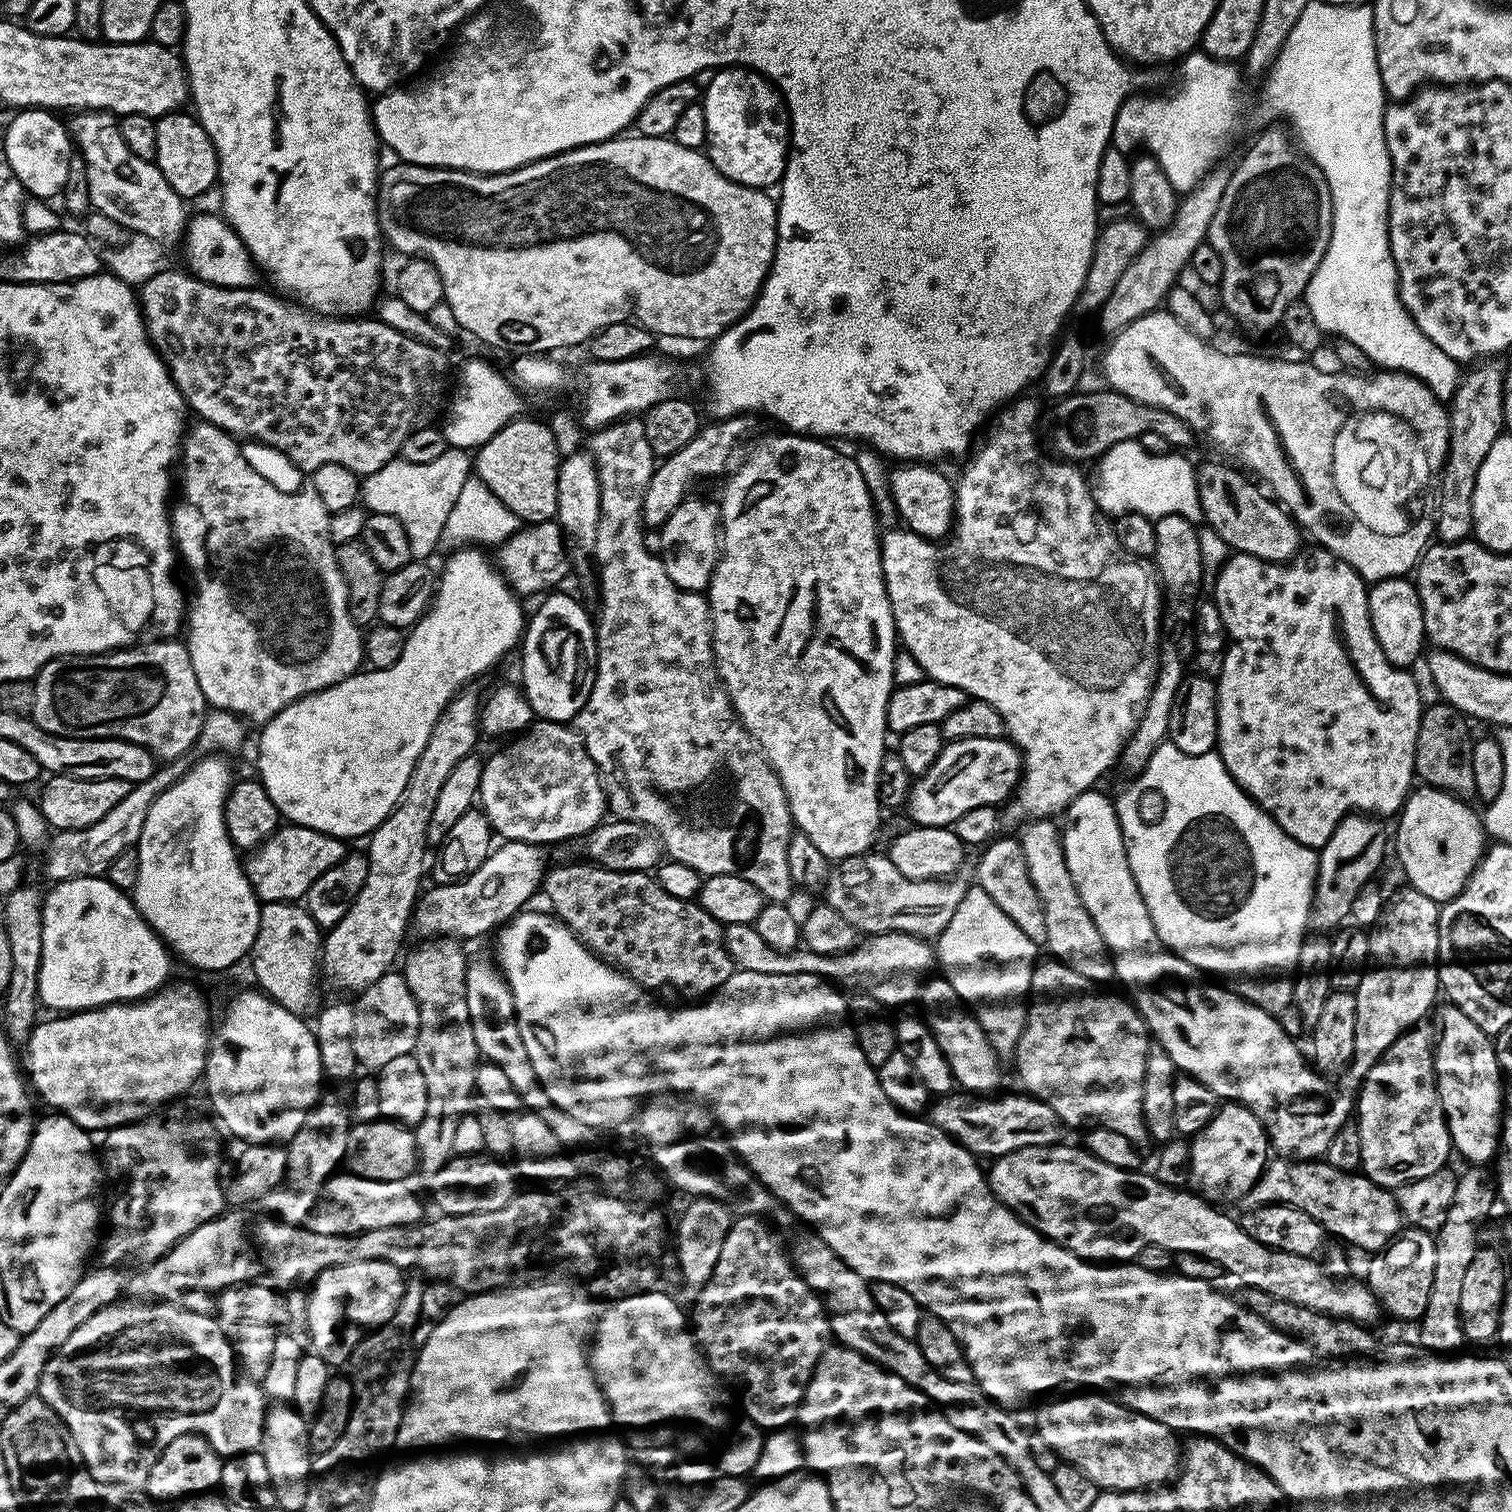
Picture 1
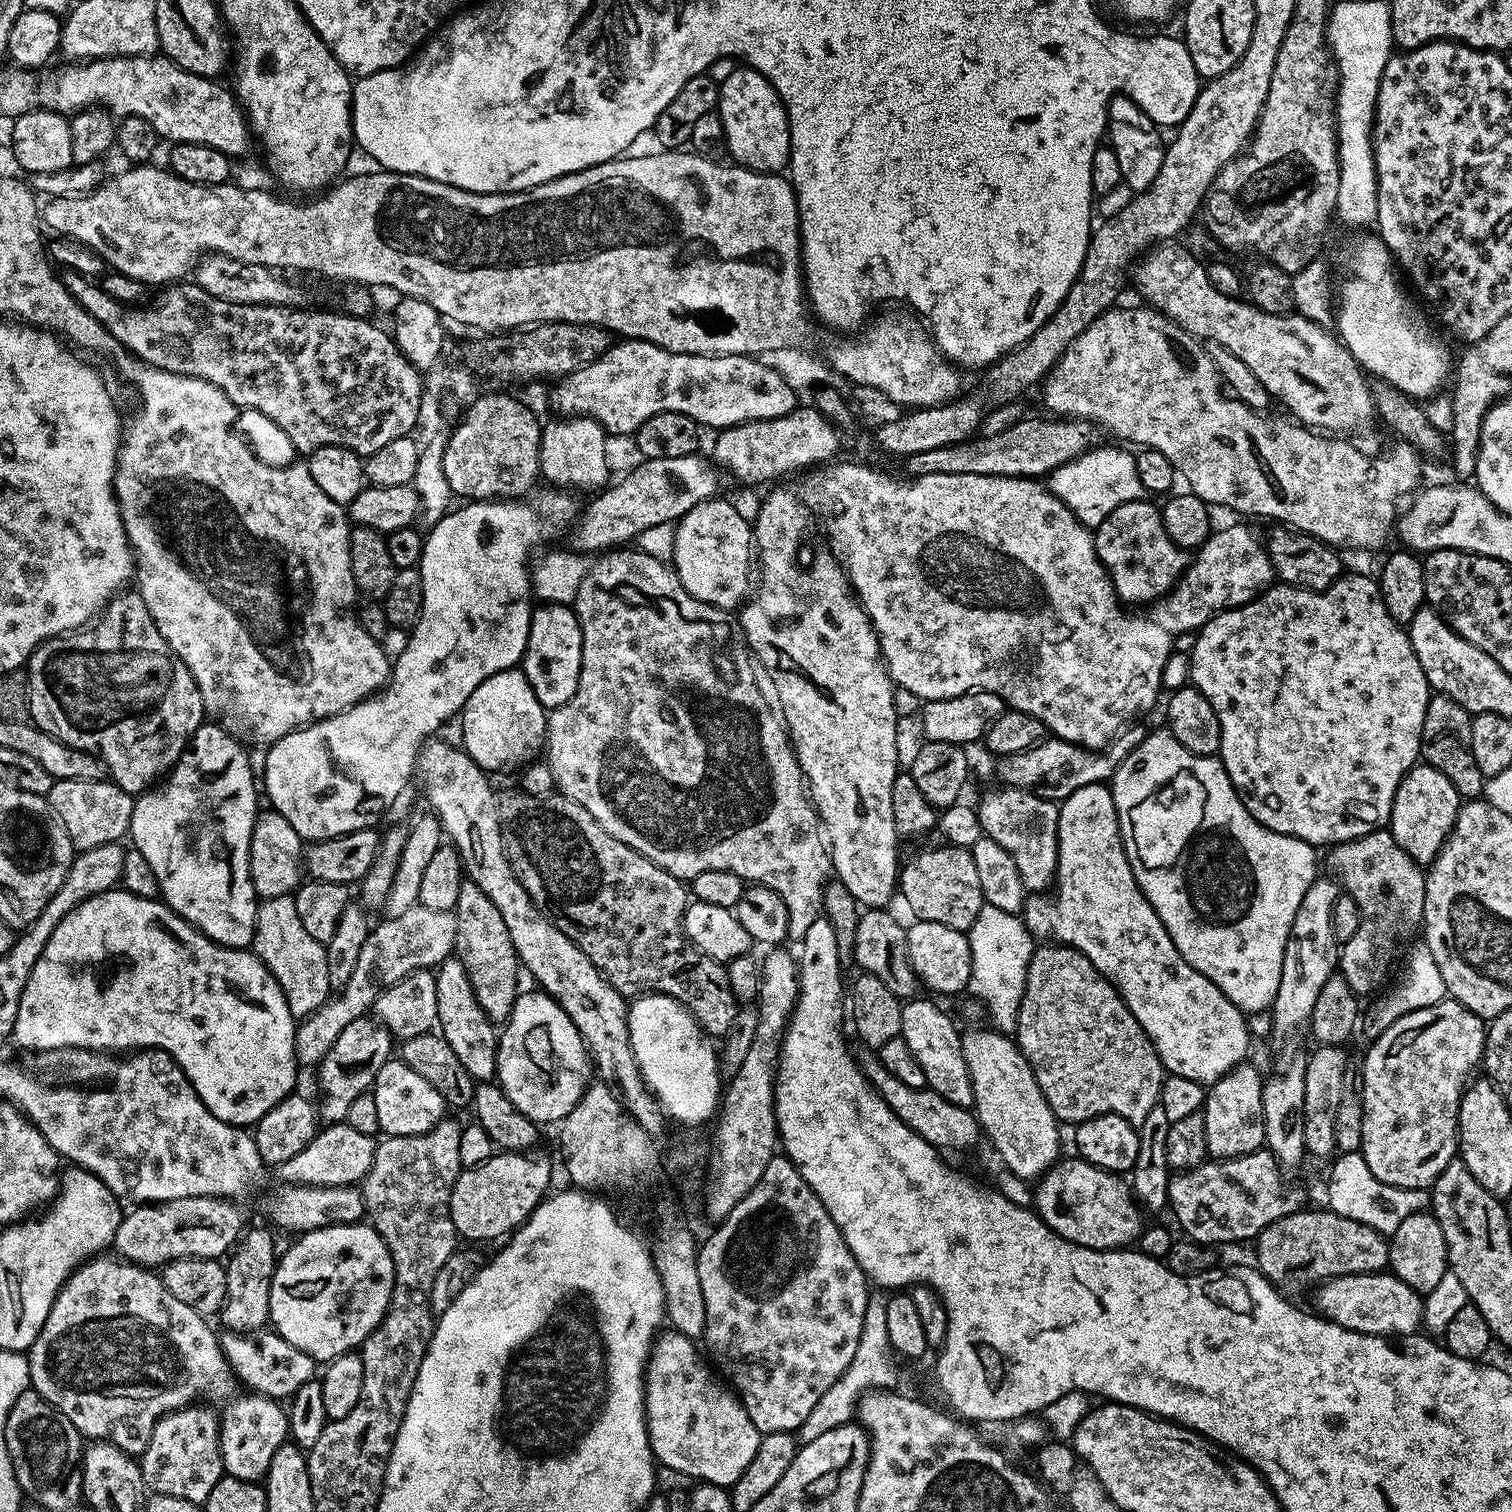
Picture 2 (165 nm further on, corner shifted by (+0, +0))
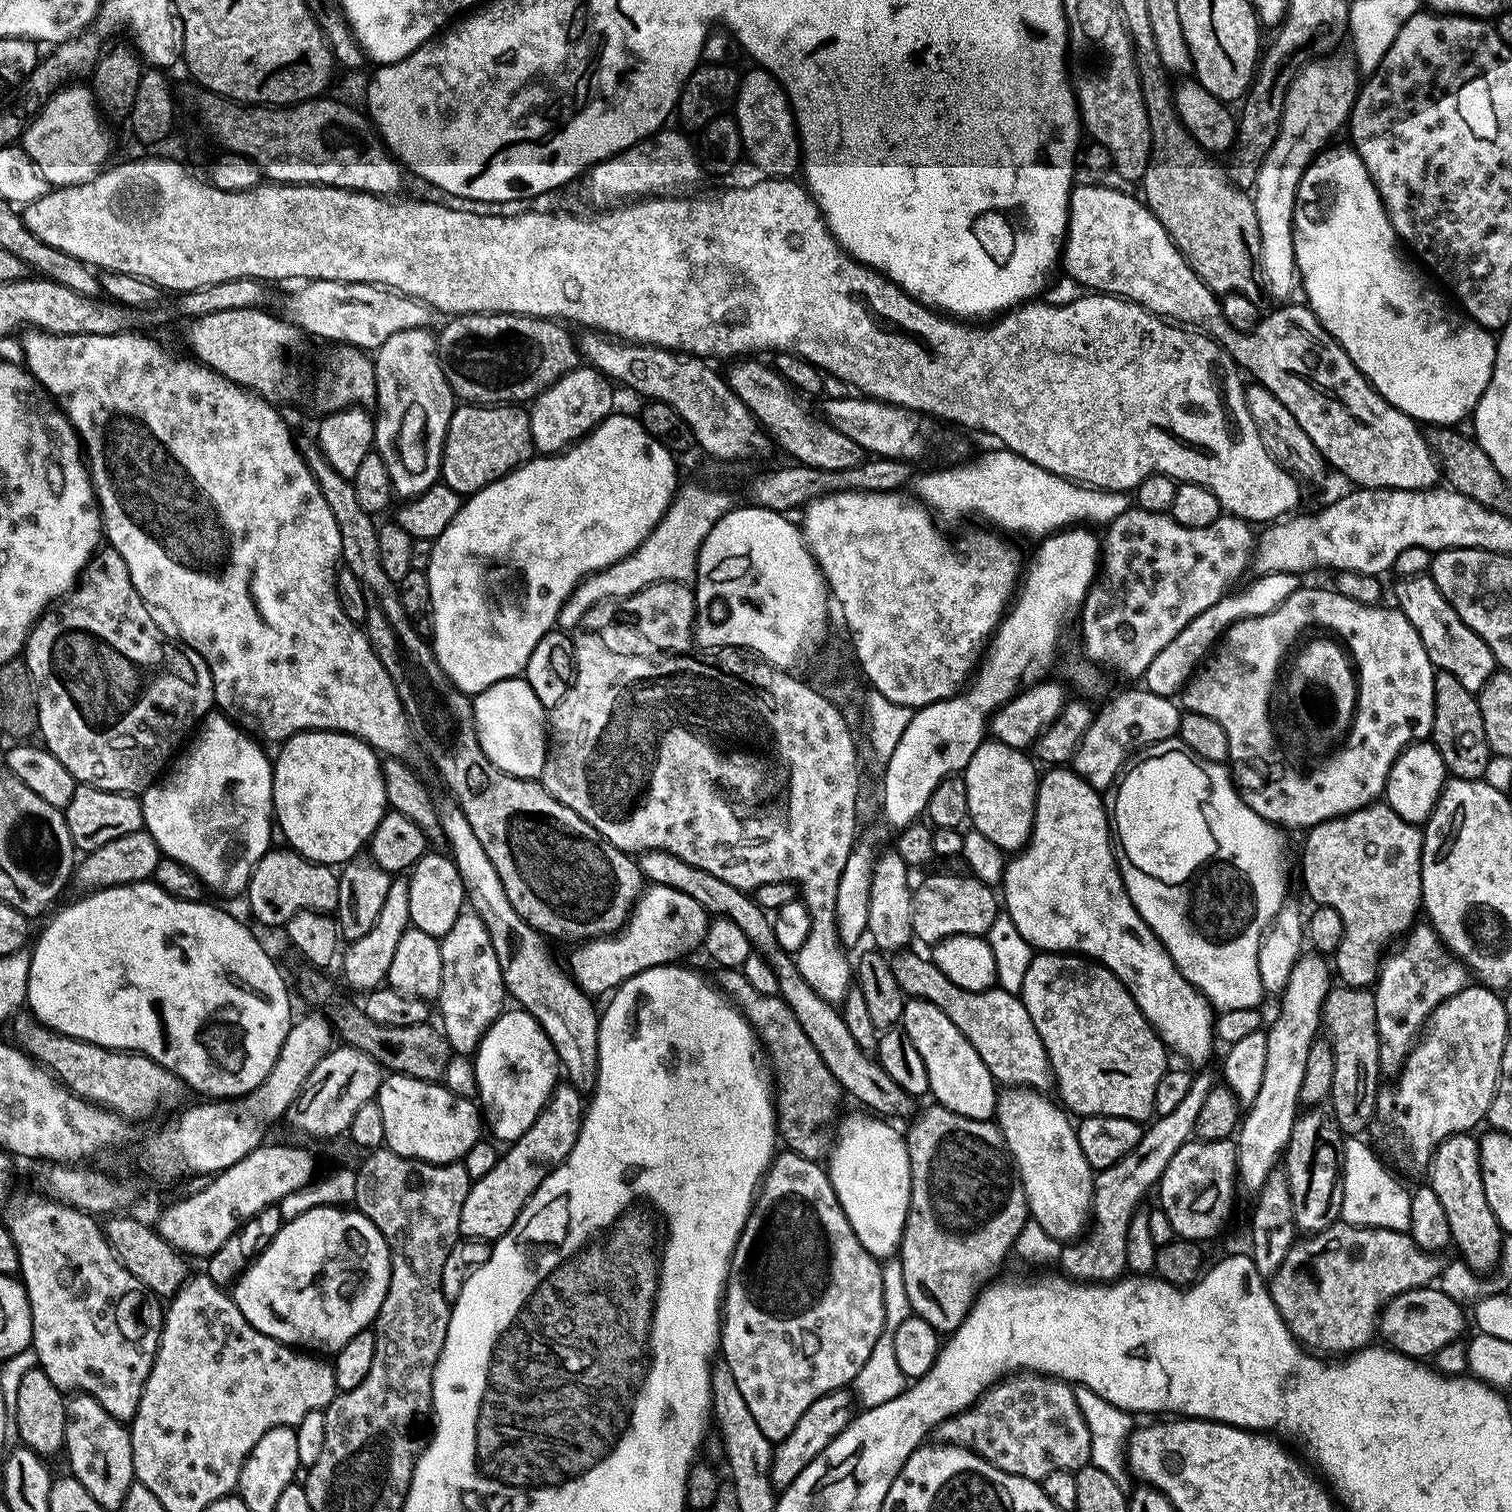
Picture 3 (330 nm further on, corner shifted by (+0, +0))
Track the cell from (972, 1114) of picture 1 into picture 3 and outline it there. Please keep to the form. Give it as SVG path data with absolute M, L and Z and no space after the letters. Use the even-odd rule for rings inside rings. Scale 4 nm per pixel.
M662 850L639 853L638 863L640 873L649 885L661 884L667 888L682 890L682 894L690 894L690 898L694 898L694 902L698 902L713 917L728 916L738 922L738 927L742 934L746 934L753 949L767 959L777 975L779 996L784 999L786 1006L790 1006L790 1010L794 1010L794 1018L798 1018L802 1030L806 1030L806 1038L814 1042L814 1050L822 1054L822 1062L826 1062L830 1074L834 1074L834 1078L847 1095L849 1092L858 1103L868 1107L865 1109L884 1118L913 1115L914 1097L902 1090L902 1086L898 1086L898 1082L894 1082L894 1078L890 1078L890 1074L886 1074L886 1070L882 1070L880 1063L869 1053L859 1048L853 1035L847 1030L837 1005L823 1000L798 974L795 959L778 946L769 913L761 908L745 889L730 886L730 882L722 882L722 878L714 878L714 874L709 874L707 870L698 870L698 866L690 866L690 862L682 862L682 858Z

